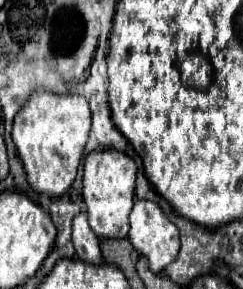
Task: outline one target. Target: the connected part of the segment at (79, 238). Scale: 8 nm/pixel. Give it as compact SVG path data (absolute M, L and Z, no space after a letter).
M80 212L72 222L72 242L74 242L74 248L76 248L76 256L82 262L90 262L90 264L102 262L100 240L90 230L90 226L86 222L86 212Z

